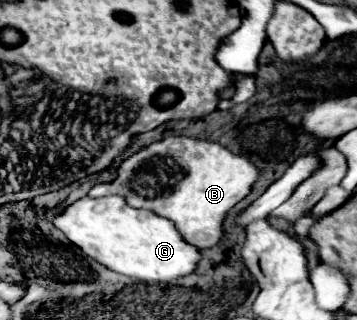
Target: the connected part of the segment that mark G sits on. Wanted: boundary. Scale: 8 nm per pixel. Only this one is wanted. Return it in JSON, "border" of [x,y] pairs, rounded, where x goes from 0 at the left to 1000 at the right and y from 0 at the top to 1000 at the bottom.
{"border":[[[325,609],[275,622],[230,616],[157,672],[146,697],[246,803],[387,878],[476,884],[538,853],[560,816],[560,784],[527,766],[471,684],[443,678],[426,659],[359,647],[359,634]]]}

